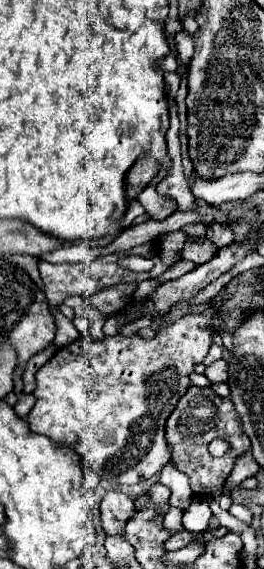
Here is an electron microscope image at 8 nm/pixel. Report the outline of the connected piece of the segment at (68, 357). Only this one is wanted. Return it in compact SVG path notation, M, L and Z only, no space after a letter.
M215 300L201 314L185 314L175 324L161 328L153 340L143 340L137 334L127 338L123 334L103 338L103 342L83 342L79 352L59 348L53 358L35 374L37 386L33 390L35 406L27 422L33 432L45 434L55 442L71 446L97 474L113 476L113 486L131 486L149 480L171 460L171 446L165 440L165 422L175 410L179 398L191 386L189 374L193 366L203 362L213 338Z

